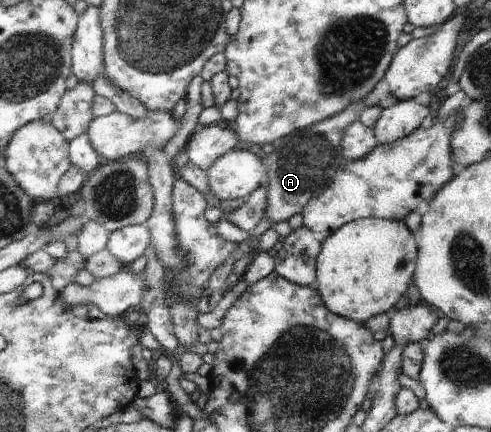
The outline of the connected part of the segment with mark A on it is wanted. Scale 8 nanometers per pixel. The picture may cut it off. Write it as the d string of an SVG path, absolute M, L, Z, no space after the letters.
M384 79L365 99L351 105L343 113L326 119L309 129L292 133L289 137L276 141L274 150L268 154L268 185L267 185L267 209L266 224L281 223L291 219L297 213L302 214L309 201L315 197L321 197L327 187L331 187L331 181L339 169L343 169L348 159L341 151L341 139L345 135L345 129L361 119L365 107L379 106L383 109L393 107L399 103L399 99L391 92L390 85Z

